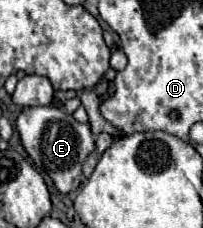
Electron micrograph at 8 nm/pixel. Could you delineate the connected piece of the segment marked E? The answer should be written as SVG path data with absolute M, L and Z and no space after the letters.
M55 105L47 107L27 107L17 117L17 131L21 135L21 143L35 163L37 169L45 169L47 175L53 179L59 193L67 195L75 191L81 183L81 165L85 157L95 149L93 133L89 125L79 123L73 119L73 115L65 113L63 109Z

